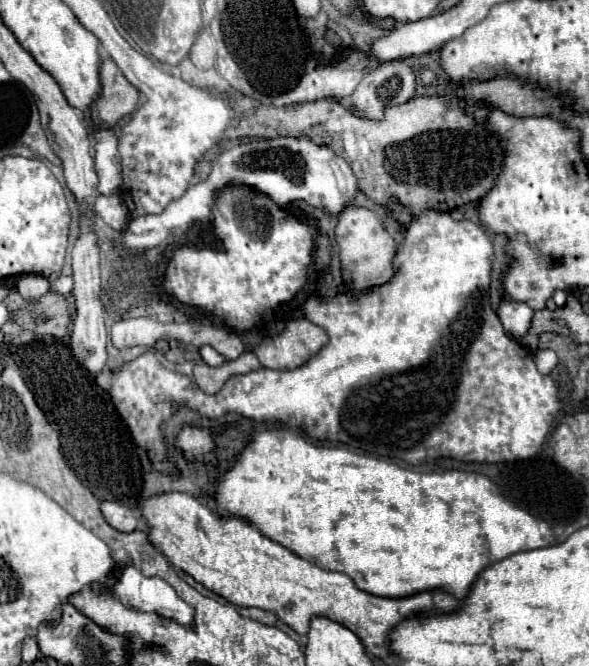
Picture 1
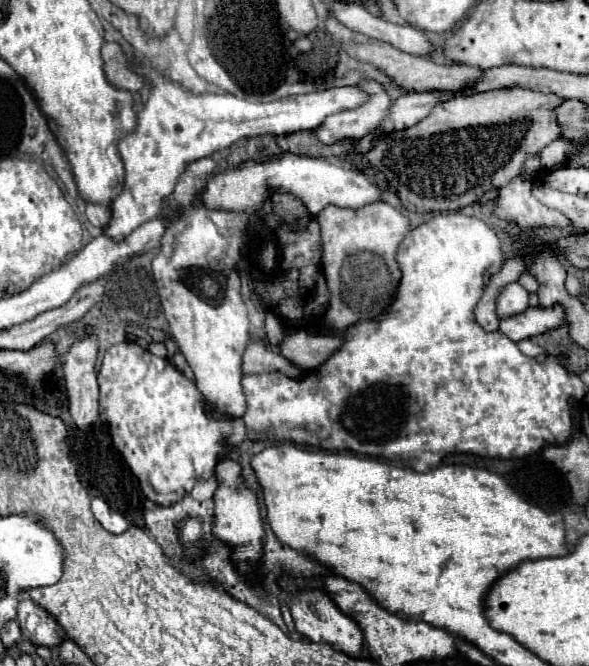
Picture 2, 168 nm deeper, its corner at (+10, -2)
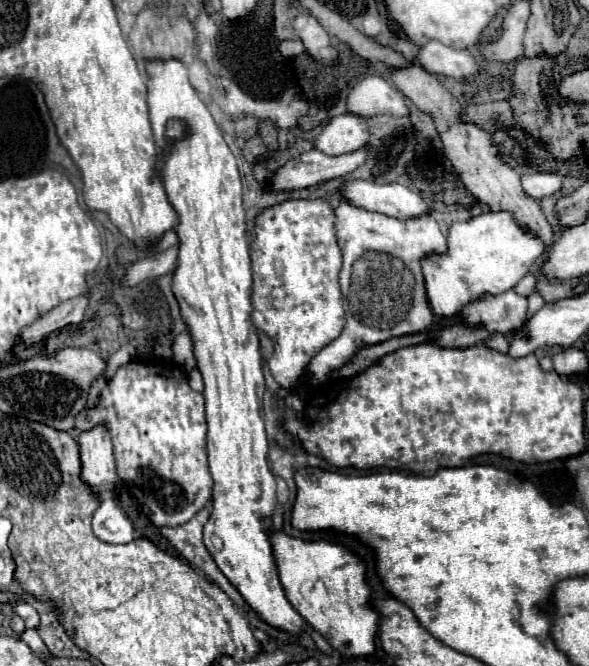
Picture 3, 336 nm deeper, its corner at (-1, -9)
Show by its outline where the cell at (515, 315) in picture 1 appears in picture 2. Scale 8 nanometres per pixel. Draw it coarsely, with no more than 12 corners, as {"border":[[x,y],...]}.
{"border":[[561,305],[529,307],[501,319],[499,331],[517,343],[563,323]]}

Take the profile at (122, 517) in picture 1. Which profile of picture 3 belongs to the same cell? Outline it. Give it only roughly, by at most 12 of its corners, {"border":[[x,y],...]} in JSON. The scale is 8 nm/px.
{"border":[[110,494],[92,516],[92,532],[108,544],[134,540],[130,518]]}

